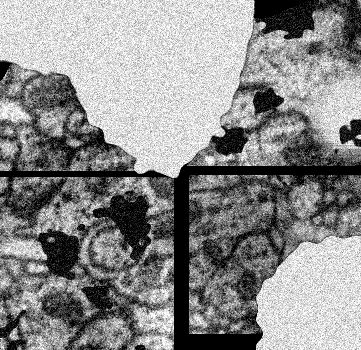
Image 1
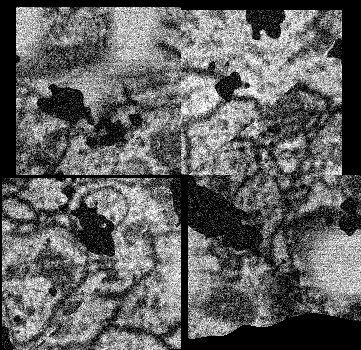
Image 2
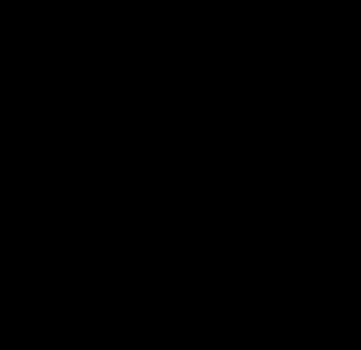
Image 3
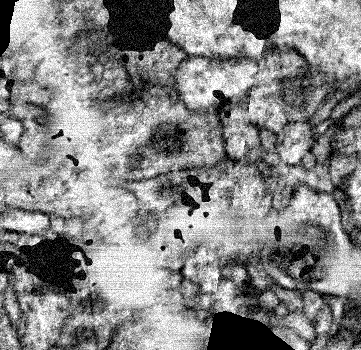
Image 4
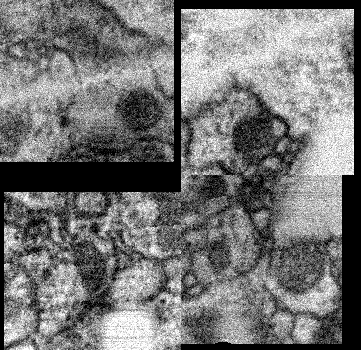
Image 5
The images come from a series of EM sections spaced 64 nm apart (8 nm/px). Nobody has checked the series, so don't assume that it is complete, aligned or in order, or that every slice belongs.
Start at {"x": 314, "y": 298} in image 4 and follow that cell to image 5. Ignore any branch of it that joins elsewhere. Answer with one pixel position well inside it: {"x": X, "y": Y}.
{"x": 307, "y": 328}

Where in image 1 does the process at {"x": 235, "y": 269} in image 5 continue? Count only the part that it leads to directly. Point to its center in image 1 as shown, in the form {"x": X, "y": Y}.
{"x": 239, "y": 290}

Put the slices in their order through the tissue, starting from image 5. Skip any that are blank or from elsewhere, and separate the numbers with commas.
5, 2, 1, 4

